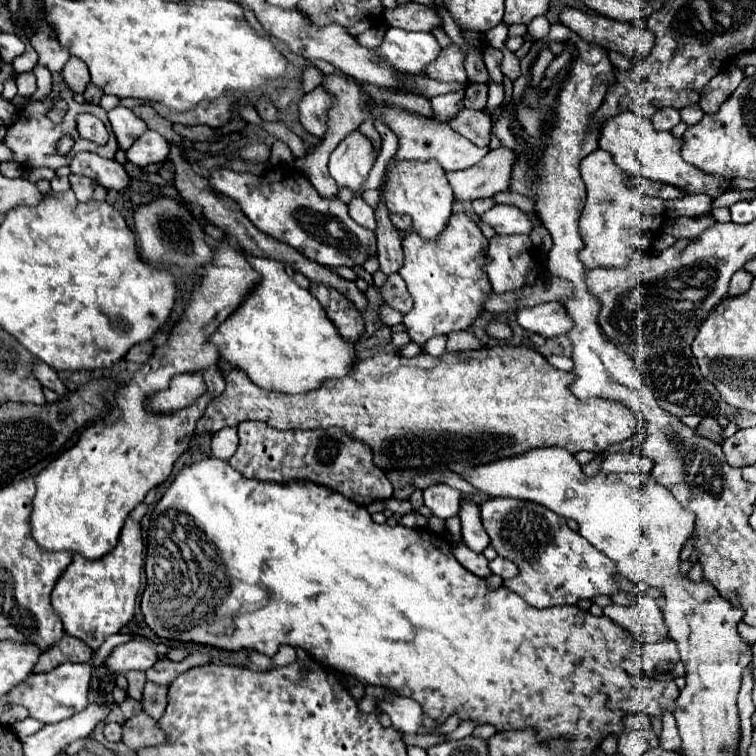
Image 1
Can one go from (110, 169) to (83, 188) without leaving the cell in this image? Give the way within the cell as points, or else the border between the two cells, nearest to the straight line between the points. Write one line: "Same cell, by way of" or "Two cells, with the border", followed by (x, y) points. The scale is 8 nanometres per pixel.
Two cells, with the border (72, 174), (91, 178), (93, 181), (96, 181), (98, 182), (98, 184), (101, 184), (105, 189), (107, 189), (107, 191)

